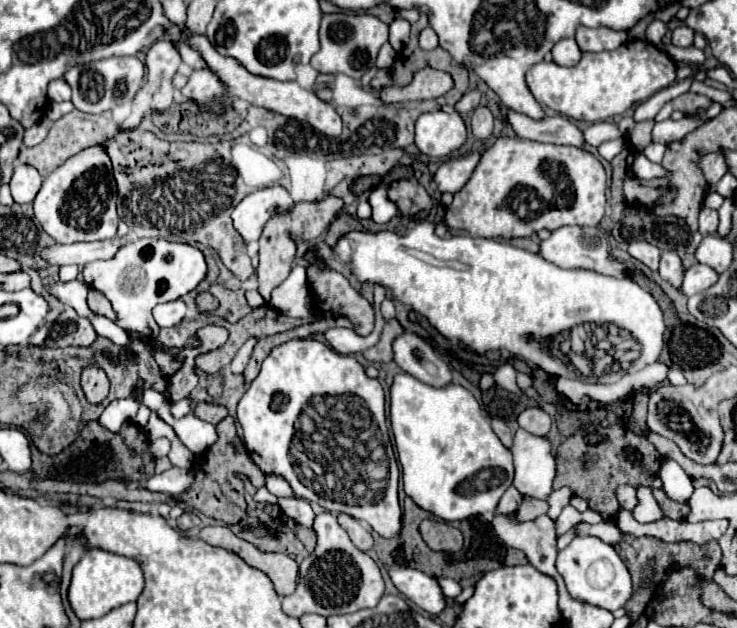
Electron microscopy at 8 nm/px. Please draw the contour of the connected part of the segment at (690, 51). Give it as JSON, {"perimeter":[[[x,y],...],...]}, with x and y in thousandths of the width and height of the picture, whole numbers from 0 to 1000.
{"perimeter":[[[897,68],[894,72],[902,84],[908,84],[916,97],[935,97],[935,100],[955,100],[958,88],[954,80],[946,78],[946,75],[932,75],[932,78],[924,78],[924,75],[916,75],[916,72],[902,72]]]}

